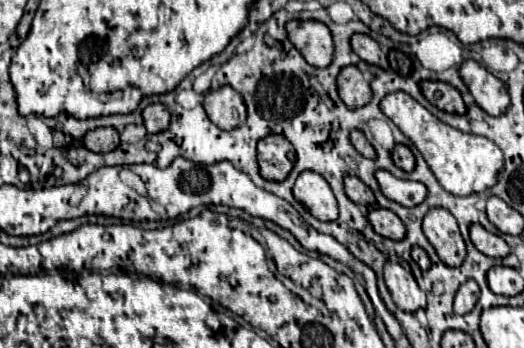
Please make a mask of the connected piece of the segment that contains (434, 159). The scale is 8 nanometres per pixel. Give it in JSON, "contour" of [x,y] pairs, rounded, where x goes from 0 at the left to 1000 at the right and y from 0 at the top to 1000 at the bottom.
{"contour":[[[752,264],[733,276],[725,310],[763,368],[763,379],[779,391],[782,408],[802,431],[813,471],[828,494],[832,517],[859,557],[893,563],[893,557],[924,552],[950,523],[950,500],[962,483],[962,448],[958,431],[939,402],[924,391],[878,379],[840,351],[832,333],[824,333],[809,305],[802,305],[786,276],[771,264]]]}

